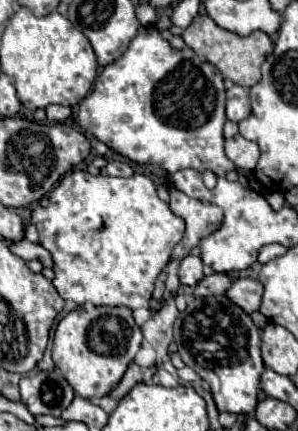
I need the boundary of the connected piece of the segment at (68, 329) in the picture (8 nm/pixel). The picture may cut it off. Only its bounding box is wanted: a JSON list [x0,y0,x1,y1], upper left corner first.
[53,305,143,399]

